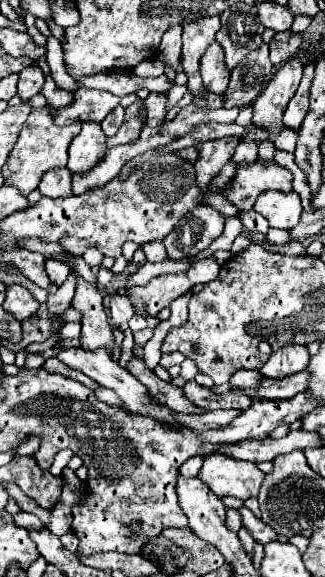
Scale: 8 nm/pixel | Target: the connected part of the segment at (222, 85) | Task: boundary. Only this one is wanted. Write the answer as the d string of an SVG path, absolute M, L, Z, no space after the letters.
M211 43L207 47L207 51L201 57L201 77L203 77L203 85L207 91L223 95L227 91L229 85L229 77L231 71L225 65L225 57L221 53L221 45L219 43Z

